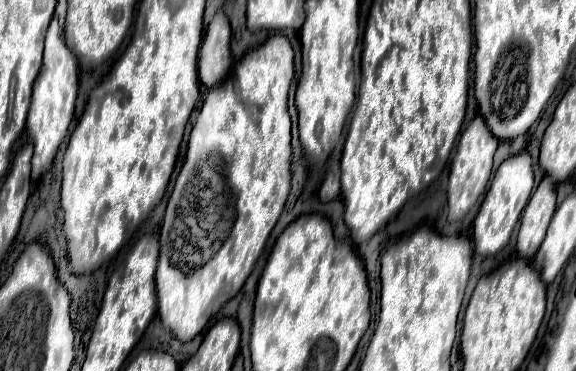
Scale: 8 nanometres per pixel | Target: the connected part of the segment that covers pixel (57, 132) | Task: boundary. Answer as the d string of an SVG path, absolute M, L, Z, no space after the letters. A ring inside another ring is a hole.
M58 18L50 22L48 34L46 34L46 48L44 48L44 62L40 68L40 74L34 82L34 94L32 104L26 120L26 132L34 144L34 156L32 156L32 178L38 182L54 164L56 152L60 148L60 142L68 134L68 126L74 118L74 106L78 96L78 62L76 56L70 52L64 40L64 30L58 24Z

